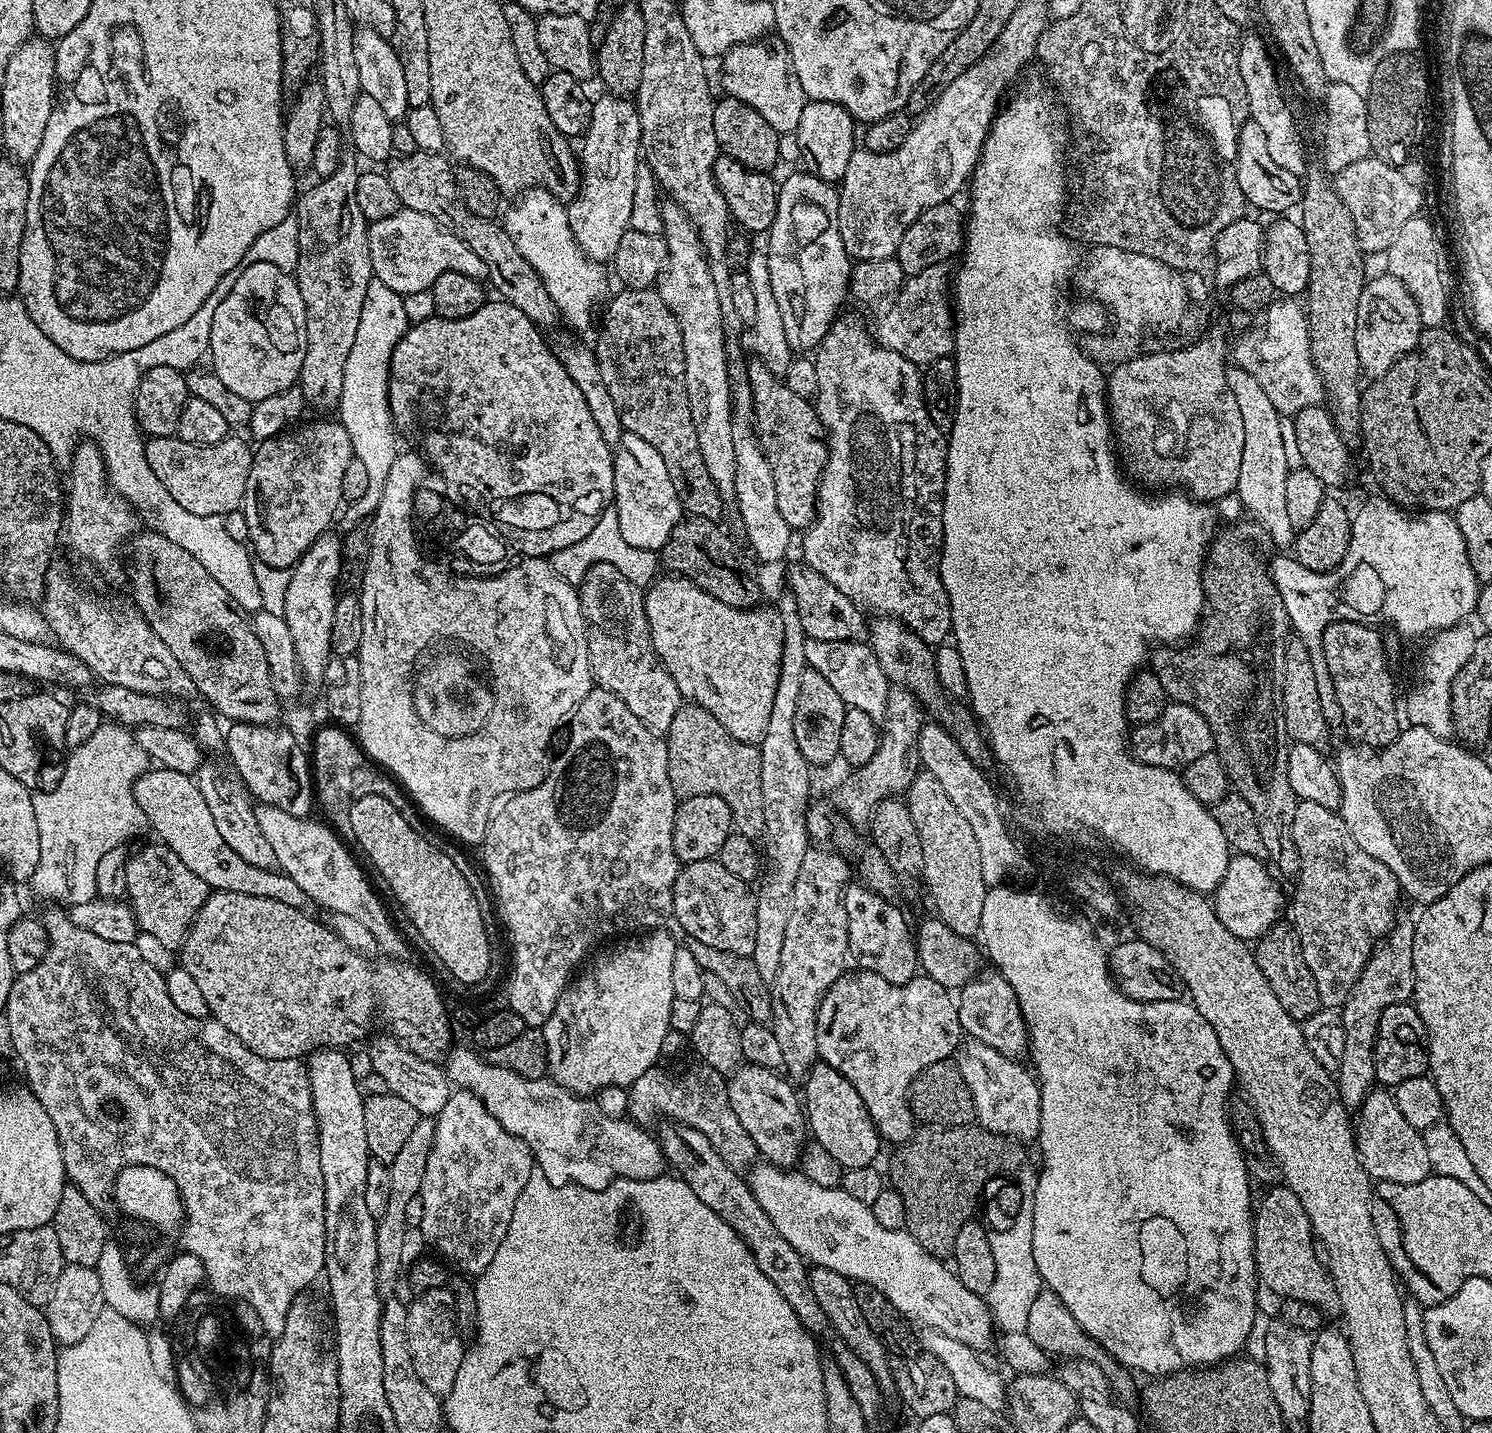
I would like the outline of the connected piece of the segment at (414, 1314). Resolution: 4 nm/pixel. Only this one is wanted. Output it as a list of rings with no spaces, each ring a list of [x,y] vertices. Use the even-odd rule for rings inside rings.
[[[447,1287],[432,1288],[421,1291],[416,1301],[408,1304],[408,1327],[410,1333],[410,1354],[414,1358],[414,1370],[418,1370],[418,1378],[422,1378],[422,1386],[430,1390],[430,1394],[446,1398],[454,1386],[454,1380],[458,1378],[458,1366],[462,1366],[466,1343],[464,1344],[462,1331],[456,1319],[456,1296],[447,1292]]]

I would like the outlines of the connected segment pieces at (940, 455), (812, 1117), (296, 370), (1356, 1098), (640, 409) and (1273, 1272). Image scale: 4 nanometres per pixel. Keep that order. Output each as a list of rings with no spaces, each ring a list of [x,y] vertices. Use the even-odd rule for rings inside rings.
[[[837,319],[832,330],[820,347],[815,349],[814,359],[818,370],[818,390],[814,407],[820,416],[823,431],[826,433],[828,446],[828,461],[824,464],[824,473],[820,479],[820,489],[816,492],[816,522],[804,533],[803,563],[808,564],[824,578],[830,578],[842,594],[861,606],[869,604],[877,608],[877,613],[885,617],[898,620],[905,624],[910,631],[918,634],[930,646],[939,646],[952,635],[952,619],[950,618],[950,598],[946,586],[940,577],[940,551],[944,549],[944,483],[948,477],[948,437],[945,432],[938,430],[926,410],[924,401],[924,381],[921,369],[914,362],[910,362],[894,350],[877,344],[875,339],[860,324],[854,321]]]
[[[823,1062],[812,1065],[802,1087],[802,1107],[811,1139],[820,1143],[843,1169],[872,1164],[880,1152],[882,1141],[858,1090],[854,1090],[847,1078],[834,1070],[834,1066]]]
[[[255,262],[239,269],[230,294],[222,298],[218,311],[214,313],[214,326],[210,326],[211,371],[215,372],[222,383],[238,394],[253,402],[282,394],[293,387],[300,379],[302,358],[306,358],[306,306],[296,285],[296,277],[291,272],[283,272],[270,262]]]
[[[1397,923],[1392,931],[1372,949],[1372,957],[1366,962],[1352,993],[1342,1006],[1342,1030],[1346,1030],[1346,1043],[1342,1049],[1342,1066],[1338,1073],[1340,1097],[1344,1107],[1349,1110],[1359,1109],[1365,1096],[1373,1091],[1376,1079],[1376,1035],[1382,1010],[1386,1006],[1403,1004],[1413,999],[1414,962],[1412,961],[1413,925]]]
[[[624,288],[602,312],[602,320],[603,316],[604,325],[601,328],[599,325],[594,351],[606,390],[610,390],[614,406],[618,406],[624,431],[646,438],[646,442],[662,454],[662,462],[666,462],[666,470],[670,470],[670,482],[674,482],[674,490],[678,490],[678,498],[688,516],[719,521],[726,500],[710,474],[706,474],[696,434],[692,431],[688,398],[680,387],[684,382],[682,330],[674,314],[662,302],[659,291]]]
[[[1272,1186],[1265,1192],[1268,1193],[1261,1200],[1259,1197],[1255,1205],[1252,1221],[1252,1237],[1256,1239],[1252,1253],[1256,1259],[1259,1283],[1280,1296],[1281,1301],[1306,1302],[1324,1313],[1325,1317],[1339,1317],[1341,1310],[1336,1283],[1318,1251],[1312,1223],[1302,1202],[1298,1202],[1298,1194],[1287,1186]]]

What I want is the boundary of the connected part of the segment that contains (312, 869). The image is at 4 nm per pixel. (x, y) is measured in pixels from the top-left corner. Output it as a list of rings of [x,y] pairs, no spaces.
[[[267,806],[257,807],[256,817],[258,826],[262,826],[262,834],[266,834],[270,846],[274,846],[280,872],[294,878],[321,909],[329,908],[329,913],[362,922],[362,926],[370,930],[377,949],[380,947],[388,956],[403,954],[404,940],[392,929],[392,920],[383,902],[376,897],[371,882],[364,877],[363,870],[356,865],[347,846],[340,841],[343,839],[327,823],[286,814],[286,810]]]

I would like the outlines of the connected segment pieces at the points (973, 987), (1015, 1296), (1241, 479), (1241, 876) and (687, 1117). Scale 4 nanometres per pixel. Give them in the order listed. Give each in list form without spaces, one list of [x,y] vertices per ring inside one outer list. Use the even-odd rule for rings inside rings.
[[[983,972],[959,989],[956,1009],[961,1029],[971,1039],[986,1042],[986,1046],[994,1046],[998,1054],[1006,1054],[1013,1058],[1023,1057],[1028,1052],[1028,1024],[1024,1020],[1014,990],[1010,982],[1006,982],[1006,978],[999,972]]]
[[[1026,1164],[1020,1169],[1016,1174],[1016,1181],[1023,1190],[1024,1198],[1018,1218],[1008,1230],[991,1231],[988,1236],[996,1265],[996,1278],[986,1295],[986,1301],[995,1325],[1004,1332],[1026,1331],[1031,1305],[1043,1289],[1043,1280],[1038,1274],[1033,1254],[1033,1194],[1037,1190],[1038,1176],[1039,1169],[1035,1165],[1032,1167],[1031,1164]]]
[[[1235,366],[1228,368],[1228,385],[1234,390],[1234,398],[1238,398],[1238,410],[1242,413],[1242,426],[1246,430],[1246,442],[1242,442],[1242,470],[1238,474],[1238,486],[1235,495],[1240,496],[1244,508],[1257,520],[1264,524],[1268,536],[1277,544],[1277,549],[1288,550],[1294,544],[1294,529],[1290,518],[1286,515],[1286,478],[1290,467],[1286,456],[1286,428],[1282,423],[1282,417],[1278,410],[1274,410],[1274,404],[1266,395],[1266,390],[1258,386],[1258,378],[1254,378],[1244,368]]]
[[[1237,853],[1233,855],[1228,862],[1224,881],[1219,884],[1214,893],[1214,907],[1222,926],[1230,930],[1238,939],[1245,942],[1256,942],[1264,933],[1270,930],[1281,919],[1280,911],[1286,908],[1286,892],[1280,889],[1281,881],[1274,875],[1273,869],[1262,864],[1259,857],[1252,855],[1242,855]]]
[[[697,1063],[695,1067],[685,1072],[667,1072],[663,1066],[646,1070],[646,1074],[628,1088],[628,1116],[640,1126],[650,1125],[655,1116],[665,1116],[665,1121],[697,1128],[731,1168],[751,1169],[757,1163],[758,1153],[750,1134],[746,1134],[730,1106],[725,1073],[714,1070],[709,1064]]]

